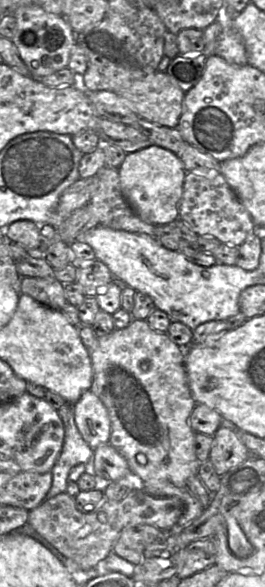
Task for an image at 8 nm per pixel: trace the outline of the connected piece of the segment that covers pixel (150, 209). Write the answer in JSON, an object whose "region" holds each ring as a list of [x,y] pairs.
{"region":[[[152,144],[126,155],[119,168],[121,192],[131,209],[144,222],[155,226],[174,224],[179,219],[186,173],[175,153]]]}

